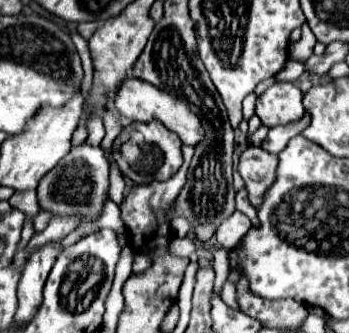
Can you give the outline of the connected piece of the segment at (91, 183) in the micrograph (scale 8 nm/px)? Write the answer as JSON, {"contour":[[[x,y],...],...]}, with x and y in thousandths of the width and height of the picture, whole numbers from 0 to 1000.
{"contour":[[[212,435],[166,495],[120,532],[109,556],[115,622],[149,652],[223,652],[229,670],[269,664],[292,646],[298,610],[309,604],[315,538],[309,538],[309,483],[287,441],[264,435]]]}

